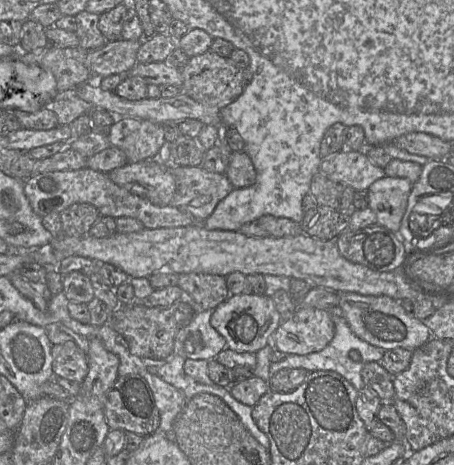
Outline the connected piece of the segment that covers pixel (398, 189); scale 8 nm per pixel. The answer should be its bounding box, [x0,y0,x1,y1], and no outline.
[367,176,413,233]

